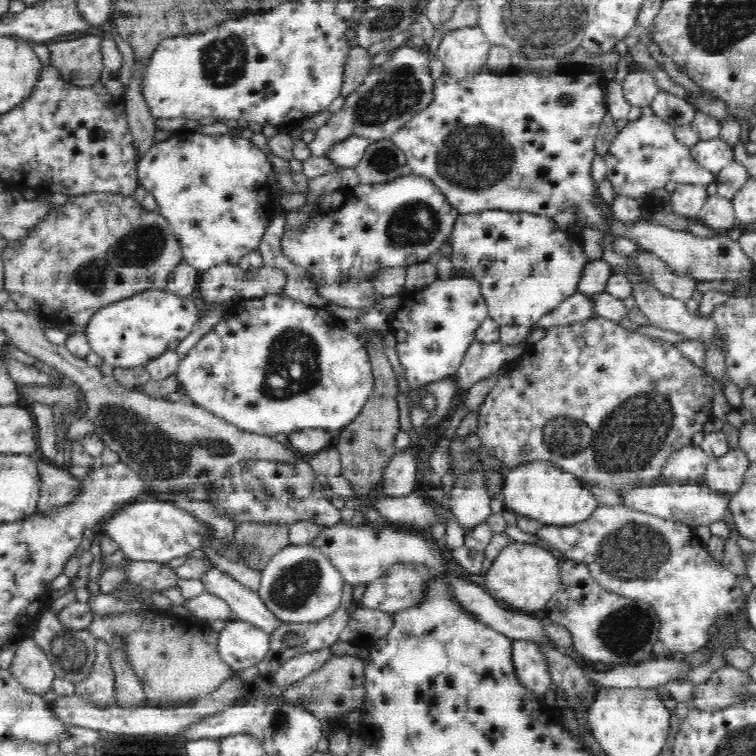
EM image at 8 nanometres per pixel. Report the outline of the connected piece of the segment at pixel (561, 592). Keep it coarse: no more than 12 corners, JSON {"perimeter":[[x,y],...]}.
{"perimeter":[[564,561],[542,620],[589,664],[647,663],[658,611]]}

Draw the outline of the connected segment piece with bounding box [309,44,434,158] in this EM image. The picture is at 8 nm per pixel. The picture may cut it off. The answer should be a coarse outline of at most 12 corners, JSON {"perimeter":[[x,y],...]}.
{"perimeter":[[391,51],[316,131],[313,156],[388,141],[434,100],[427,55]]}

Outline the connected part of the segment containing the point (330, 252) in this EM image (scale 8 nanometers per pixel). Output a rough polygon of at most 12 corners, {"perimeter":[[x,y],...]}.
{"perimeter":[[426,178],[357,185],[330,216],[287,212],[283,253],[320,287],[373,284],[448,244]]}

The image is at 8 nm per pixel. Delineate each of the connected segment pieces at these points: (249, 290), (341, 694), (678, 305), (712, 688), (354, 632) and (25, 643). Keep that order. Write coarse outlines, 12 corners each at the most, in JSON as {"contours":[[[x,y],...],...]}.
{"contours":[[[222,265],[200,274],[196,292],[203,308],[238,295],[246,300],[282,296],[283,270],[266,265],[242,273]],[[334,655],[282,700],[321,720],[361,707],[366,662]],[[628,274],[650,324],[708,343],[715,321],[692,315],[642,274]],[[713,672],[690,705],[716,711],[750,700],[749,672]],[[358,606],[339,642],[373,647],[392,632],[389,614]],[[32,638],[17,643],[8,671],[42,698],[57,678]]]}

